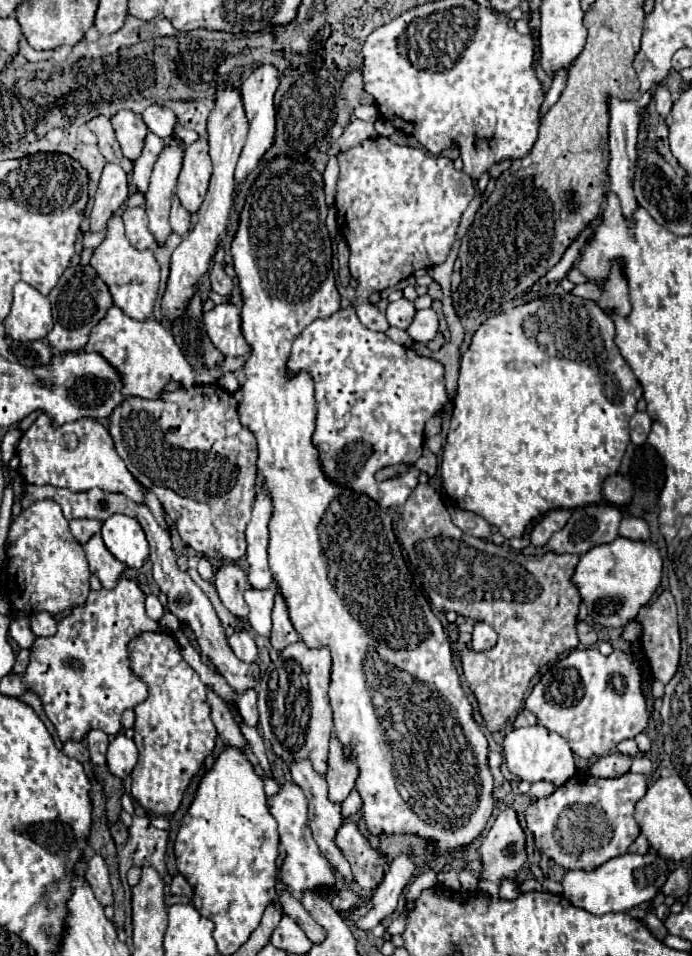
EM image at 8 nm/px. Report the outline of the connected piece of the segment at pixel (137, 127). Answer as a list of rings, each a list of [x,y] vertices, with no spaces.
[[[119,110],[113,118],[111,118],[115,136],[119,140],[121,152],[123,156],[137,160],[143,148],[143,140],[147,136],[147,126],[143,124],[141,116],[135,114],[133,110]]]

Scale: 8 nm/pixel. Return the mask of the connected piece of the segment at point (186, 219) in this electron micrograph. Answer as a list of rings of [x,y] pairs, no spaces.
[[[173,194],[173,200],[171,200],[171,228],[175,234],[181,234],[185,236],[189,232],[189,226],[191,226],[191,214],[179,204],[179,198]]]

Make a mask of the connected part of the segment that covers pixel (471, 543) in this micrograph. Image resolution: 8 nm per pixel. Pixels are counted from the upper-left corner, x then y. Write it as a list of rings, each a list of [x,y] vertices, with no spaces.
[[[419,484],[407,498],[401,510],[401,518],[397,522],[397,536],[407,550],[409,562],[421,576],[425,576],[425,594],[429,596],[433,608],[441,612],[453,610],[465,618],[481,620],[495,628],[499,640],[491,650],[476,652],[465,649],[460,660],[465,682],[477,698],[479,714],[483,716],[485,728],[489,732],[501,732],[513,722],[513,718],[521,710],[529,682],[539,672],[539,668],[549,660],[565,654],[567,650],[575,650],[579,644],[575,624],[581,596],[575,584],[571,584],[571,576],[575,574],[575,564],[579,562],[579,556],[557,556],[551,552],[545,552],[541,556],[527,556],[515,550],[505,552],[507,546],[497,546],[491,540],[469,536],[451,522],[451,516],[443,506],[441,496],[431,484]]]

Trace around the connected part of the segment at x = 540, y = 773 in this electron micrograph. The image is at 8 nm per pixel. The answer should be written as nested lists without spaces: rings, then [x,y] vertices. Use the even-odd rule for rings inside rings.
[[[529,726],[529,728],[515,728],[505,736],[503,742],[503,754],[505,754],[505,762],[507,768],[521,780],[527,782],[541,782],[547,780],[555,786],[563,786],[569,778],[575,776],[577,768],[575,768],[575,758],[573,752],[569,748],[569,744],[557,734],[551,732],[543,726]]]

